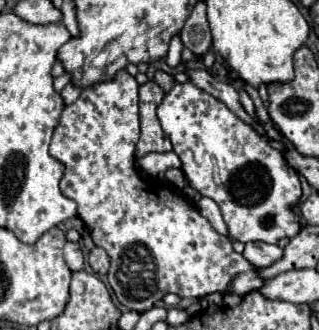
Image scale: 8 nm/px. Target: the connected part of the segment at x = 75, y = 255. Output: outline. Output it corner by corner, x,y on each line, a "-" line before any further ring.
65,243
65,251
63,251
63,257
69,265
71,271
81,271
83,269
83,253
81,253
81,247
79,243

